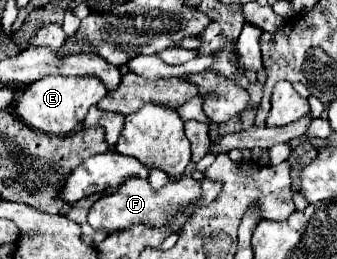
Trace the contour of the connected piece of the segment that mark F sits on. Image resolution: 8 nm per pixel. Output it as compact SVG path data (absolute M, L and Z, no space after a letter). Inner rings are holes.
M191 177L171 179L161 191L153 191L149 181L129 179L121 185L121 189L113 195L101 197L89 211L89 225L93 229L107 231L107 235L129 229L133 225L149 225L155 223L155 215L177 215L181 209L201 199L201 185Z

